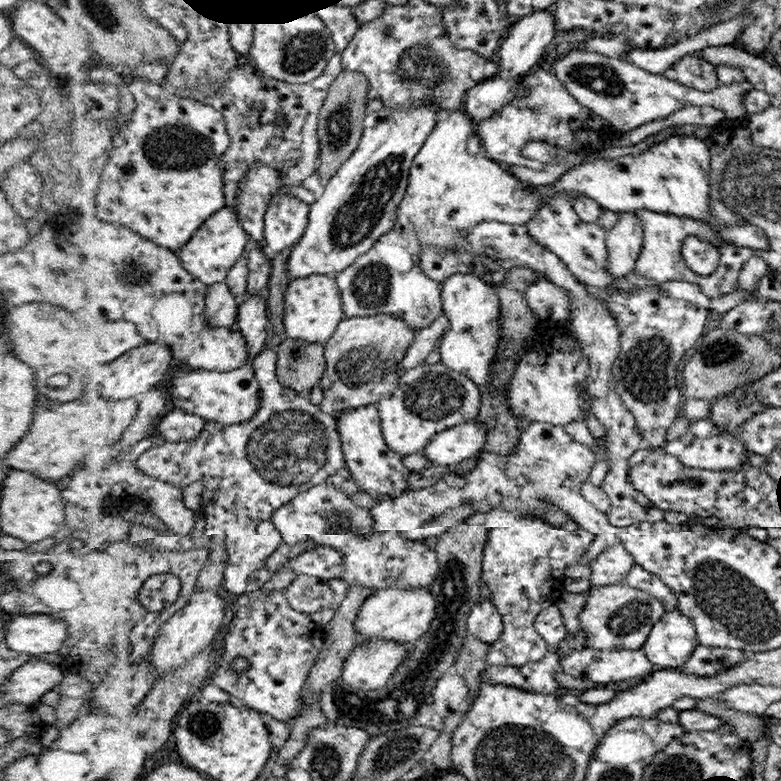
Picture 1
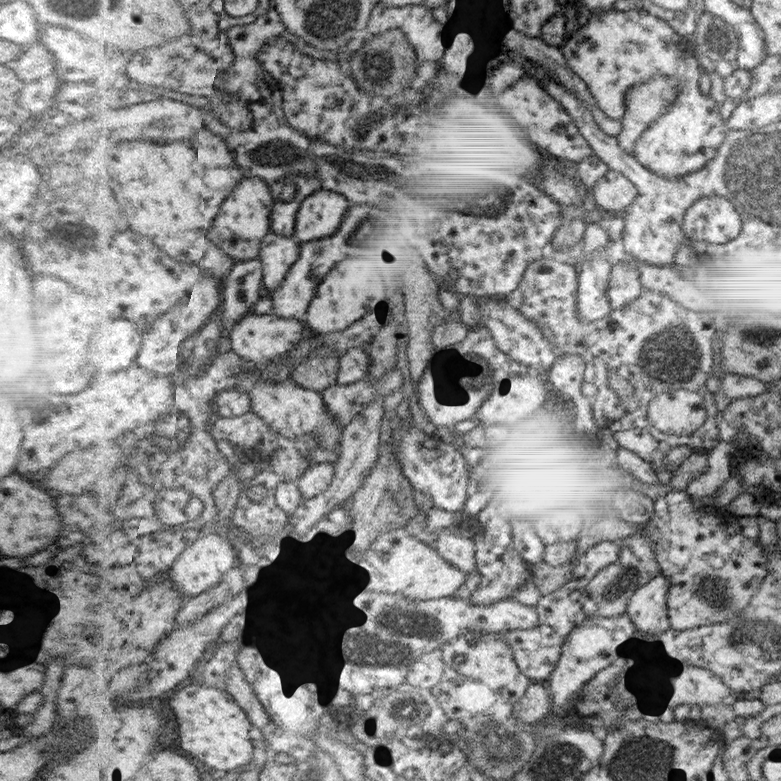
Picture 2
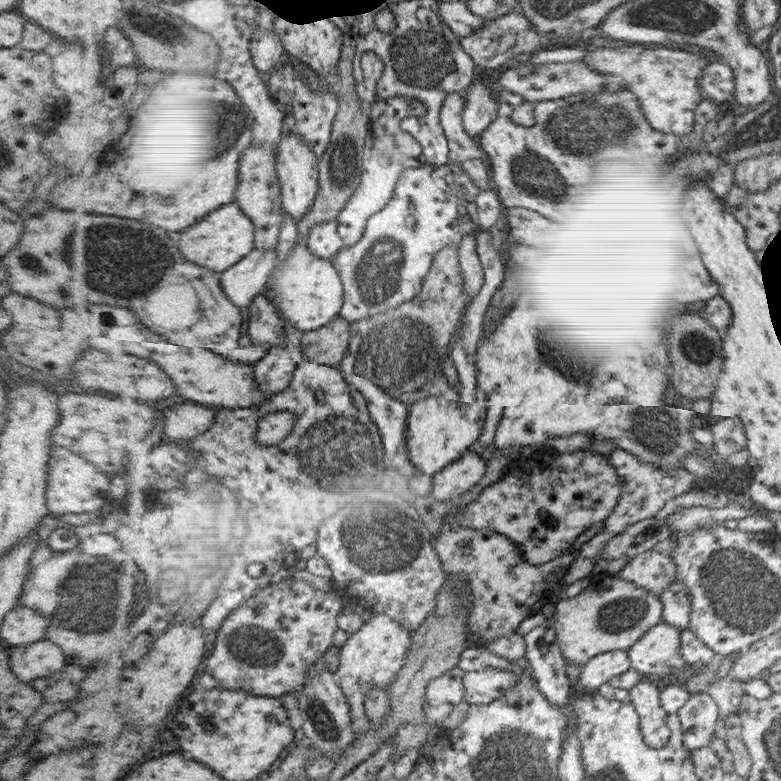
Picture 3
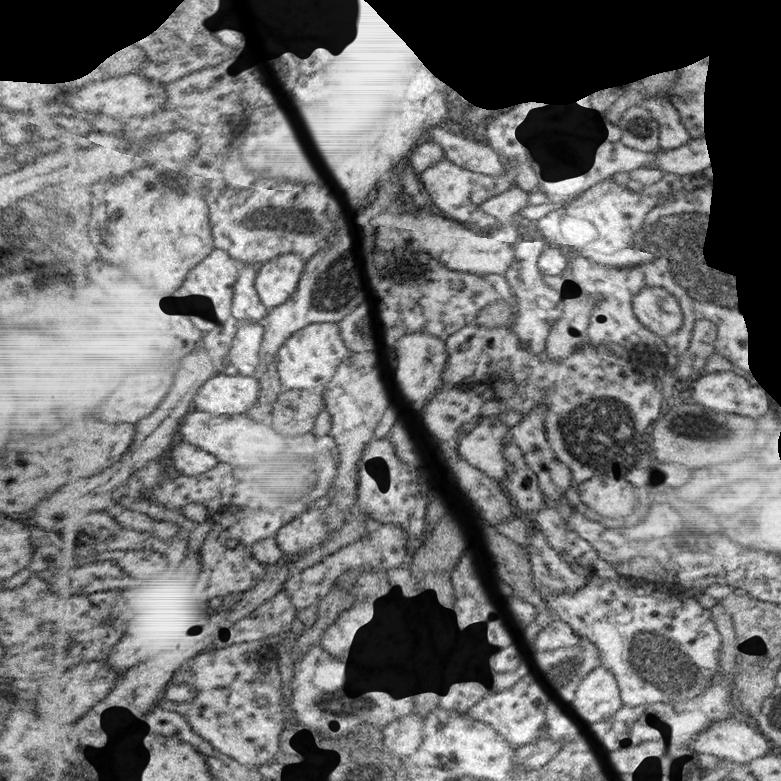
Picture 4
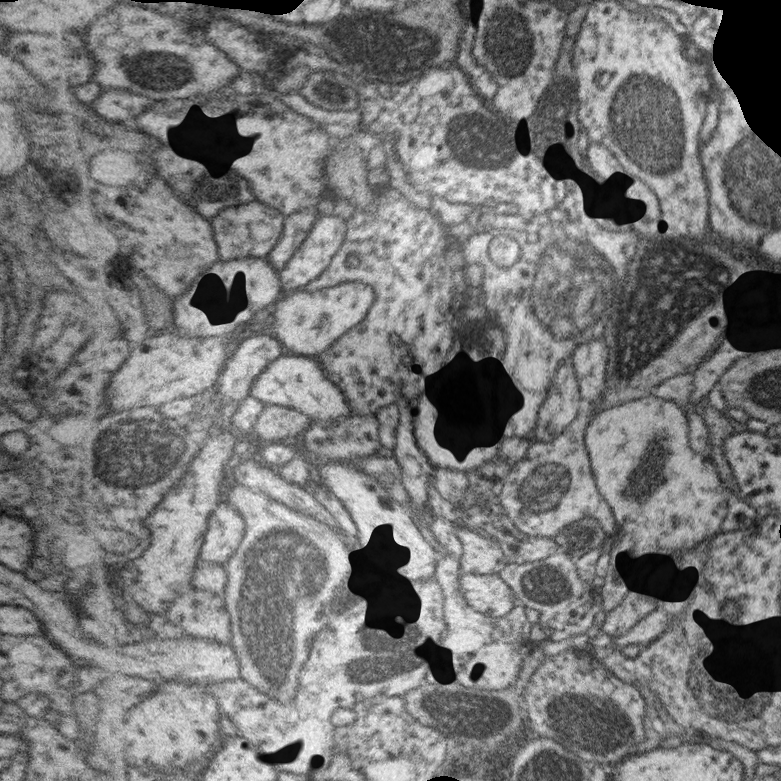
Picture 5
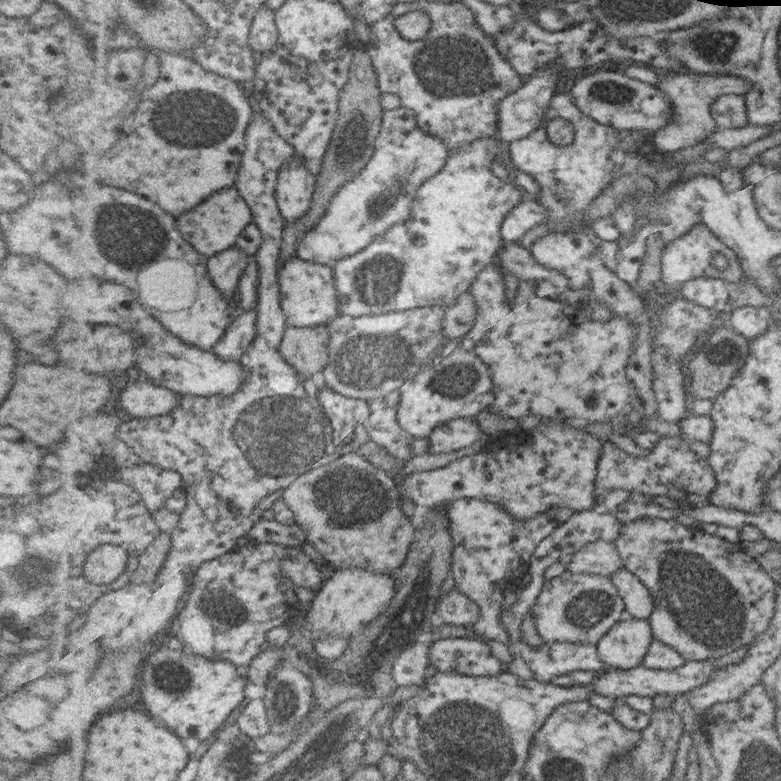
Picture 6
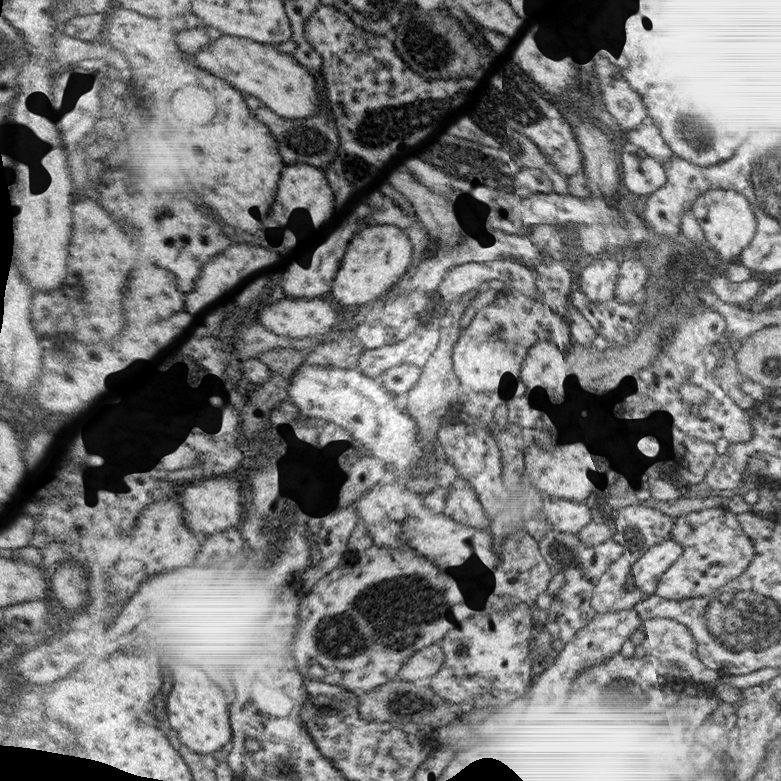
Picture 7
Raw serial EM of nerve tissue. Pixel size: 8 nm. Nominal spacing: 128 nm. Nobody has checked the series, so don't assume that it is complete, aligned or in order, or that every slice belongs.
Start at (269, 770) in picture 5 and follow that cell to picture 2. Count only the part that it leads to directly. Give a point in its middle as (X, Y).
(214, 728)

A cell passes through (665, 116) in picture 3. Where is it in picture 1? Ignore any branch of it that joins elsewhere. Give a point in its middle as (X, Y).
(760, 71)

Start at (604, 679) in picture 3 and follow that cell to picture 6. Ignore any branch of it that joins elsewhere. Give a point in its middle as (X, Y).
(554, 660)

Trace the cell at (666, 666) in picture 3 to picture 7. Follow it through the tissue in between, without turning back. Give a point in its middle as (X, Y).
(647, 574)

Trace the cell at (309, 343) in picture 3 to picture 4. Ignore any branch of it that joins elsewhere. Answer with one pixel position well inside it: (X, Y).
(298, 409)

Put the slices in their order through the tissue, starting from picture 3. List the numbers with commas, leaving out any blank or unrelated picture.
3, 6, 1, 4, 2, 7, 5

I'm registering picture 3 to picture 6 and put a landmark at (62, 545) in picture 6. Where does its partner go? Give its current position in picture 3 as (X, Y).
(126, 566)

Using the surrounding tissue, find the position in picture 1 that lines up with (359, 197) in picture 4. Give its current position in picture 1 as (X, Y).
(412, 143)

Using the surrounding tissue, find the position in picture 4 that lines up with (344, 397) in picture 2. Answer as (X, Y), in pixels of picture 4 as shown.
(320, 444)

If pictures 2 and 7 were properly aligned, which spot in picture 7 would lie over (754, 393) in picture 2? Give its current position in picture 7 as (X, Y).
(760, 393)

